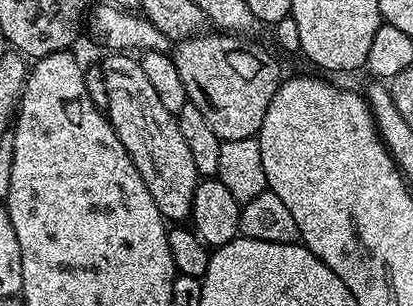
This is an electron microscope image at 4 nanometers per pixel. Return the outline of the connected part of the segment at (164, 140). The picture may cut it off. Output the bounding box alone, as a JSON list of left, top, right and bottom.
[101,52,201,224]

